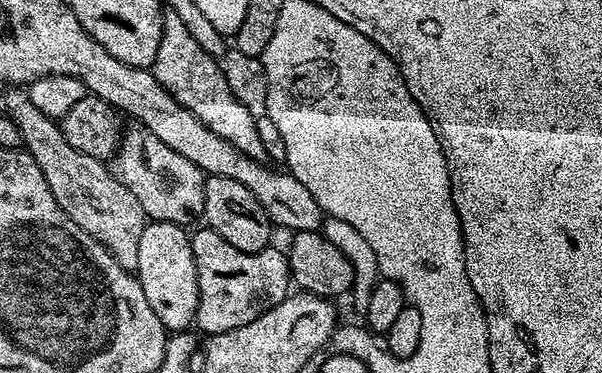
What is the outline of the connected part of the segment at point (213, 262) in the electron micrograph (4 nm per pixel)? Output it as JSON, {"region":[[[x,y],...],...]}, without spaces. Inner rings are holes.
{"region":[[[194,232],[191,237],[199,279],[199,307],[195,322],[198,330],[220,333],[223,329],[238,329],[246,321],[259,319],[259,315],[267,312],[270,305],[283,303],[290,296],[289,258],[282,250],[280,253],[276,247],[270,247],[246,255],[231,247],[223,235],[204,232]]]}

